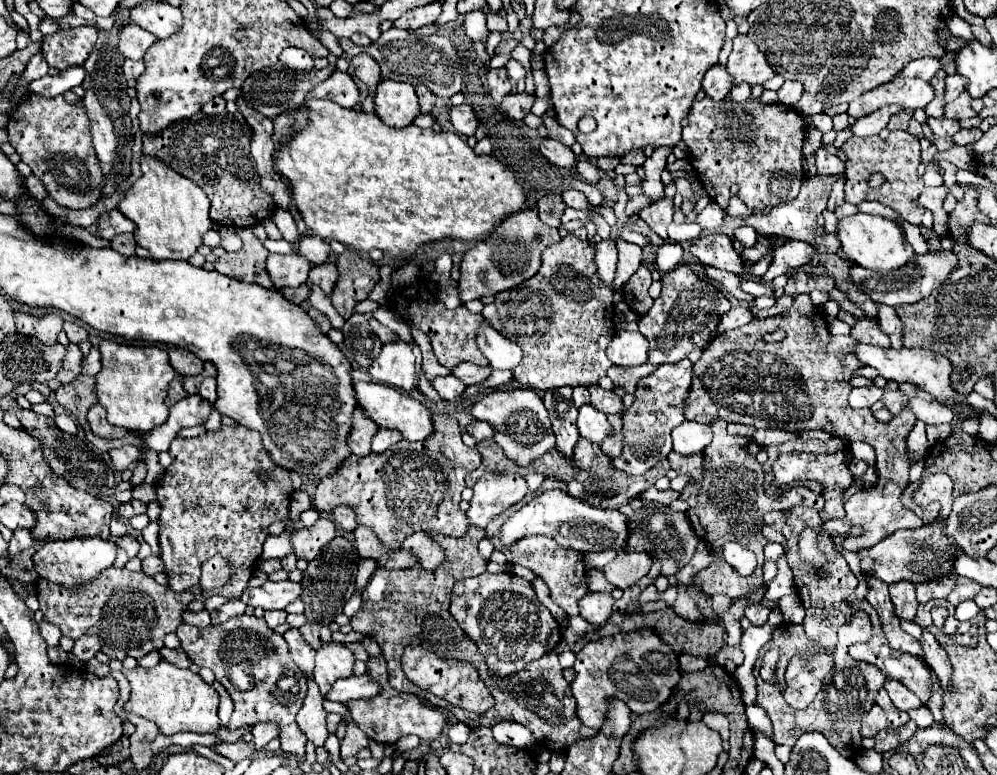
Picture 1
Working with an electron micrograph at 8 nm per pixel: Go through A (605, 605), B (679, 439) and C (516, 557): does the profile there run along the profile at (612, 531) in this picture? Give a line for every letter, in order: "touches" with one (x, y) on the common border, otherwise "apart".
A: apart
B: apart
C: touches (541, 534)

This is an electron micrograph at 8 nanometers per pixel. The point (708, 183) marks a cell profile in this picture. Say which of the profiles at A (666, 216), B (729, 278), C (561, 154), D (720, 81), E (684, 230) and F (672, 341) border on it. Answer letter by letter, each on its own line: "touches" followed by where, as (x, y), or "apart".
A: apart
B: apart
C: apart
D: touches (713, 99)
E: apart
F: apart

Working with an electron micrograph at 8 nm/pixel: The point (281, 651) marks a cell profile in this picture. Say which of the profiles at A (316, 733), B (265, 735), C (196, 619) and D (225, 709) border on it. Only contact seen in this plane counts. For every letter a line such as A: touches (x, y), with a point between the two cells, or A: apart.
A: touches (300, 708)
B: touches (273, 722)
C: touches (196, 625)
D: touches (232, 703)

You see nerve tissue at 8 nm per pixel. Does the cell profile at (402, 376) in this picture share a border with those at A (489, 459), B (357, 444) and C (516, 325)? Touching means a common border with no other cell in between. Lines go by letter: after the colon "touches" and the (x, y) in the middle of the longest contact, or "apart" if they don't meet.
A: apart
B: apart
C: apart

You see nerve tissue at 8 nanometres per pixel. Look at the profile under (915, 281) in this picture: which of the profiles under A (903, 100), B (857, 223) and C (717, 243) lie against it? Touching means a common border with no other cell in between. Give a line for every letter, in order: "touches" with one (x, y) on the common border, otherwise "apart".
A: apart
B: touches (883, 271)
C: apart

